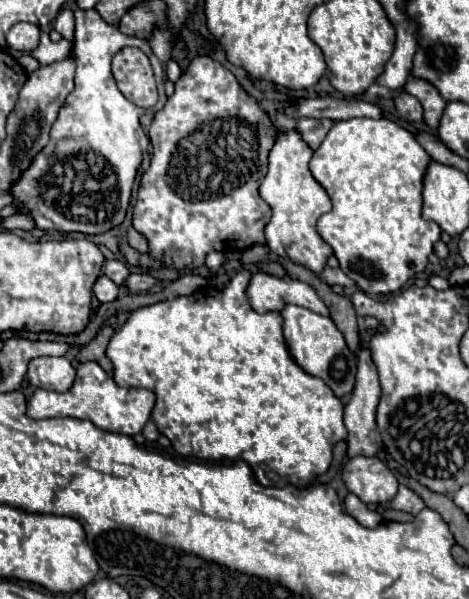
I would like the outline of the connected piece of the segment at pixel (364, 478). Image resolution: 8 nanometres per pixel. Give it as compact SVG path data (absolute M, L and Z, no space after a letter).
M355 456L349 458L341 474L349 492L359 496L365 504L383 504L389 502L397 492L397 478L379 458Z

